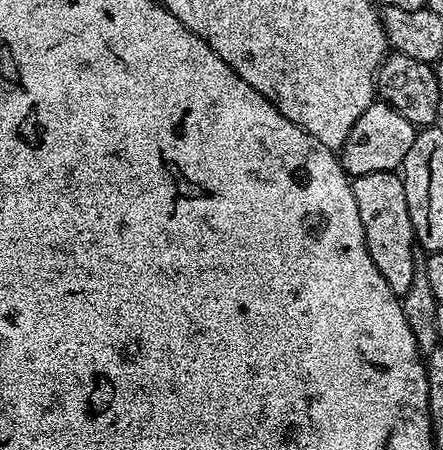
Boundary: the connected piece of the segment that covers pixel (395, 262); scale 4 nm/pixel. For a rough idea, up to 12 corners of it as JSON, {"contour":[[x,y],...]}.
{"contour":[[398,171],[351,180],[369,258],[401,298],[415,231]]}

